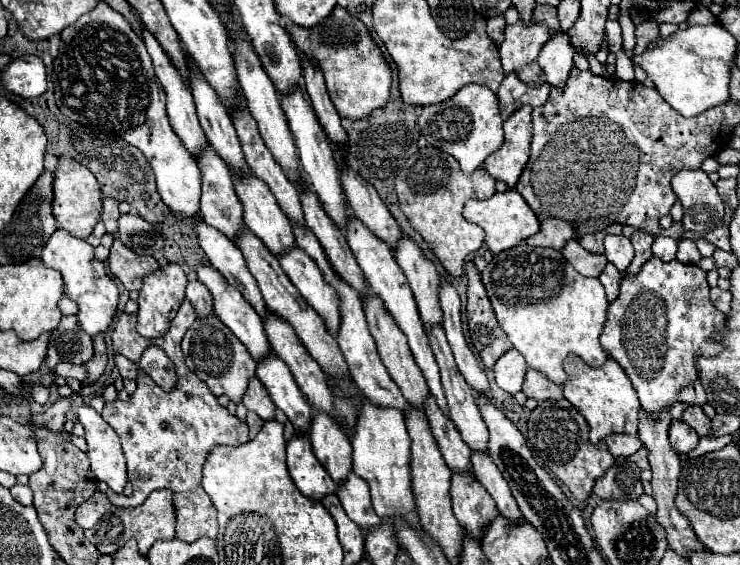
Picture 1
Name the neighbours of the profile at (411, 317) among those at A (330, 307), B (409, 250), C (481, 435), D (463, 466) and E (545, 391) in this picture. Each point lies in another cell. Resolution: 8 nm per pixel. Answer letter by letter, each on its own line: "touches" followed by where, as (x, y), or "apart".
A: apart
B: touches (410, 290)
C: touches (439, 372)
D: touches (438, 406)
E: apart

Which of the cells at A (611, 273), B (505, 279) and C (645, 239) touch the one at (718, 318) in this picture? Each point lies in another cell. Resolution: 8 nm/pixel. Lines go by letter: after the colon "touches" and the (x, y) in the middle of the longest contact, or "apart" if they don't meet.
A: touches (618, 291)
B: touches (602, 331)
C: touches (639, 270)

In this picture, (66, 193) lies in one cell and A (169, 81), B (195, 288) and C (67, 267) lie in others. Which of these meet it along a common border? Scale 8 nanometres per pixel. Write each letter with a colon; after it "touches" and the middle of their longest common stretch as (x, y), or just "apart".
A: apart
B: apart
C: touches (72, 234)

